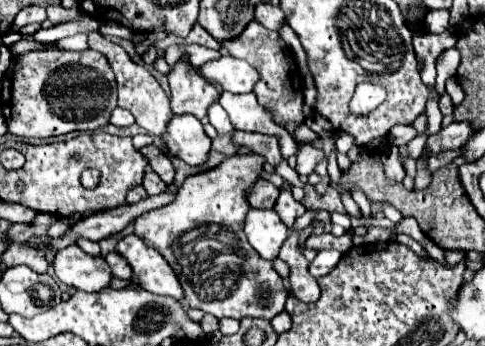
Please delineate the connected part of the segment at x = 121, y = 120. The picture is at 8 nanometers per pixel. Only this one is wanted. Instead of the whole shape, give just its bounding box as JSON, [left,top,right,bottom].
[109,107,135,127]

